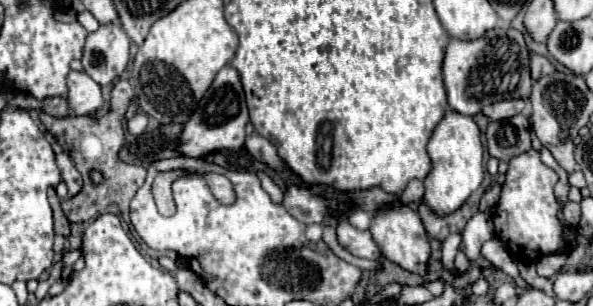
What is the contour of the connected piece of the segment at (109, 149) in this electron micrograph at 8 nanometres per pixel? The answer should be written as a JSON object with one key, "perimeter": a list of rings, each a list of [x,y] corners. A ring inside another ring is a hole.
{"perimeter":[[[118,80],[110,92],[110,106],[112,108],[100,120],[96,116],[66,116],[66,118],[54,118],[48,114],[40,116],[46,130],[56,136],[62,150],[66,150],[72,156],[76,168],[84,174],[82,192],[78,192],[74,198],[66,200],[66,202],[62,202],[62,210],[70,222],[78,222],[78,224],[88,222],[88,220],[96,218],[98,214],[102,214],[106,210],[106,206],[110,206],[110,204],[118,204],[122,214],[128,214],[130,200],[134,198],[136,190],[144,184],[146,168],[134,166],[134,164],[128,166],[128,164],[122,164],[118,160],[118,150],[124,146],[122,118],[128,110],[128,104],[132,102],[132,98],[134,98],[134,90],[128,84],[128,80]],[[90,170],[98,170],[102,174],[104,182],[94,184],[90,180]]]}

